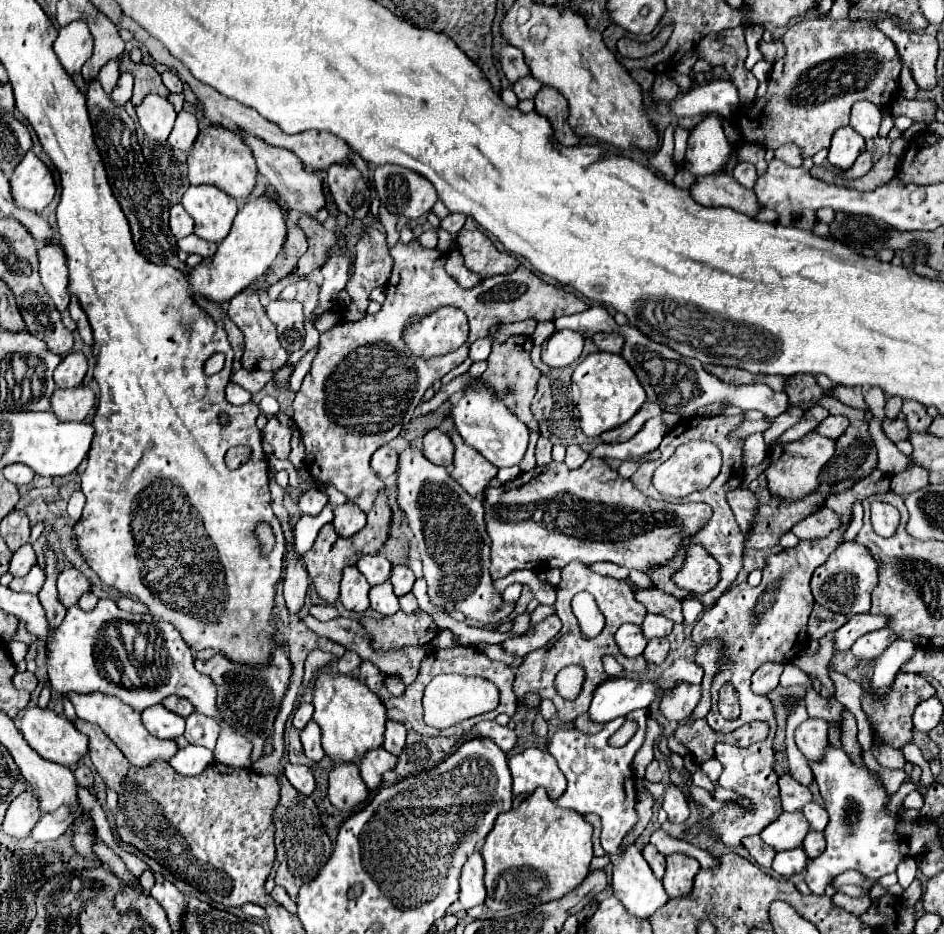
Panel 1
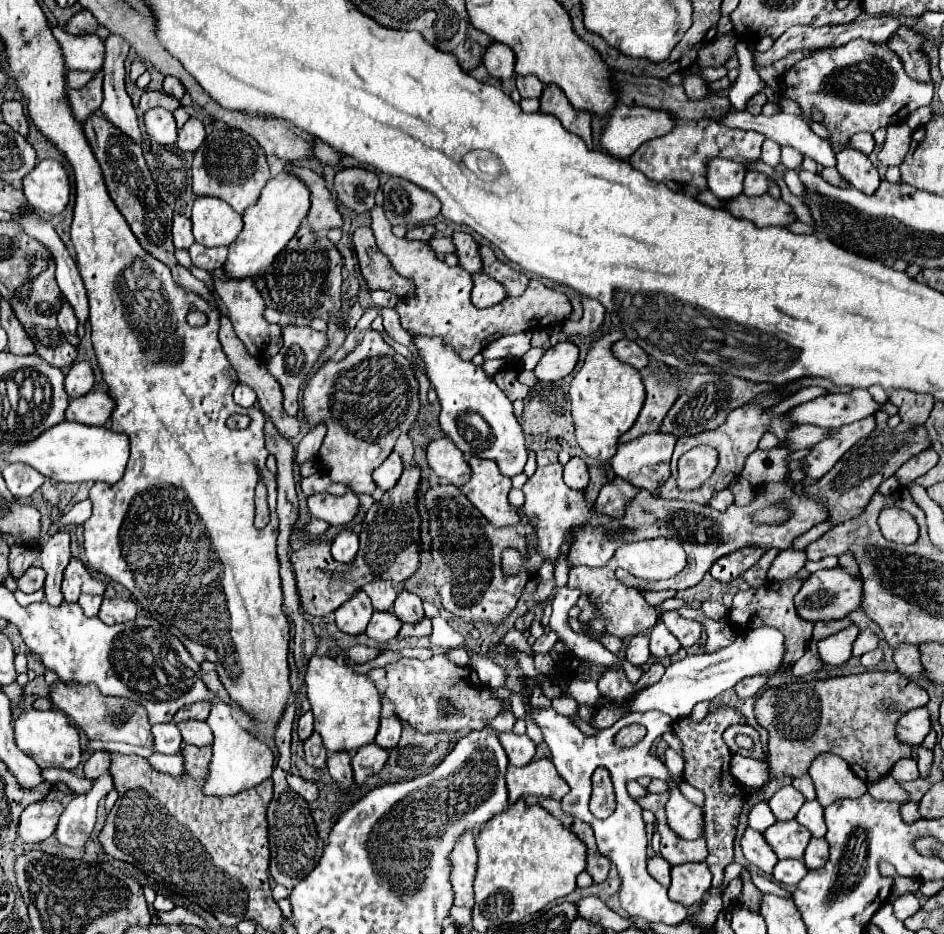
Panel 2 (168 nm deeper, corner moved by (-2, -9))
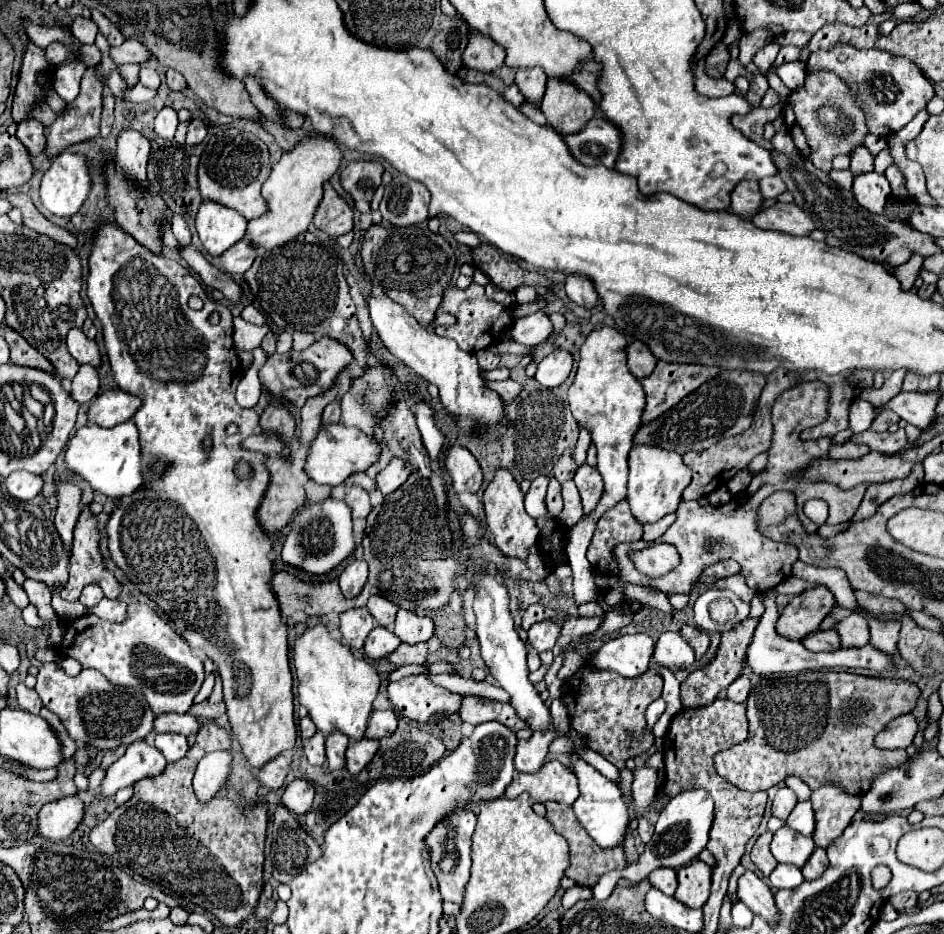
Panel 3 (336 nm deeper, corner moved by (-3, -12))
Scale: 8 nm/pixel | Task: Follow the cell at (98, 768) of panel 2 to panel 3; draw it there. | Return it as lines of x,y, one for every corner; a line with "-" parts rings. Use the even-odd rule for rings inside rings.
118,747
118,749
106,751
106,753
104,753
104,757
102,757
102,761
100,761
100,769
106,769
106,767
108,767
108,765
112,765
114,761
118,761
118,759
124,755
124,751
126,751
126,747

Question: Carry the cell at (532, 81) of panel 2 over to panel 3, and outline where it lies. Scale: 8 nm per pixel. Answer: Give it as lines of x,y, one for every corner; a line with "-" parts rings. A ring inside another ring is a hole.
528,69
528,71
516,73
516,85
518,85
520,93
528,101
534,101
534,103
542,101
544,91
546,91
546,81
548,81
548,77
540,69

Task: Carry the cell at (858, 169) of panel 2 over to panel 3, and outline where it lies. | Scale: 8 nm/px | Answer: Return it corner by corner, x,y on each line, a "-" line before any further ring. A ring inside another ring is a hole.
870,171
870,173
854,175
852,193
864,209
868,209
872,213
882,213
884,203
888,203
890,195
892,195
892,189
884,175

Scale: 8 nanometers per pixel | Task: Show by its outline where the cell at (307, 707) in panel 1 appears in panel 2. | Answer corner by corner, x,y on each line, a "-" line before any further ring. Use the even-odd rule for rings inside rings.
305,712
299,722
297,722
297,732
299,732
299,738
301,740
307,740
313,732
313,714
311,712

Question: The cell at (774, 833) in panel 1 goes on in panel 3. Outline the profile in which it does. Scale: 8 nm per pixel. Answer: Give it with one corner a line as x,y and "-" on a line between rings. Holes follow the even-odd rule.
788,825
780,827
772,839
772,855
778,863
792,863
796,867
802,867
814,849
816,843
812,837
800,835
798,831
792,831
792,827

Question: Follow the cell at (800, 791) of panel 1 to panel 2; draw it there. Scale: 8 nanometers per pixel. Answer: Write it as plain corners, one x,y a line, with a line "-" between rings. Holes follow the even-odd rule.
783,786
773,794
773,798
767,804
777,820
793,820
803,802
805,798
799,790
795,790
793,786

